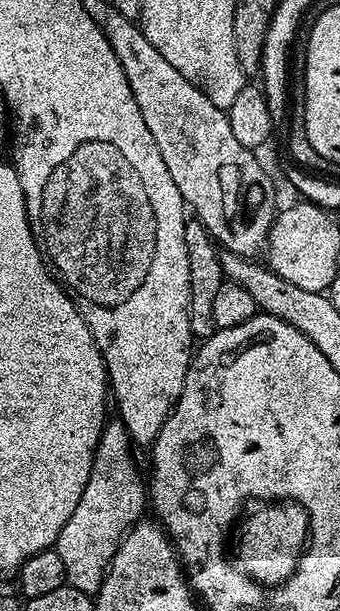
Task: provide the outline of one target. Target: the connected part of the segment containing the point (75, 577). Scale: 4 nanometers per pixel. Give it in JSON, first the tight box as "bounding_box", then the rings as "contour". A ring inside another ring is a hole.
{"bounding_box":[54,419,145,595],"contour":[[[115,419],[113,423],[104,424],[103,434],[99,440],[99,446],[95,448],[95,462],[89,475],[89,483],[85,483],[85,491],[81,495],[81,503],[77,503],[77,511],[69,515],[69,523],[61,531],[61,535],[54,543],[54,550],[59,554],[59,564],[65,574],[66,584],[77,587],[77,591],[90,593],[92,595],[99,592],[103,577],[107,573],[107,568],[111,566],[111,560],[115,554],[115,549],[122,541],[124,533],[140,520],[139,513],[145,509],[145,485],[139,482],[139,473],[135,470],[135,461],[131,458],[133,442],[127,433],[127,428],[123,422]]]}

